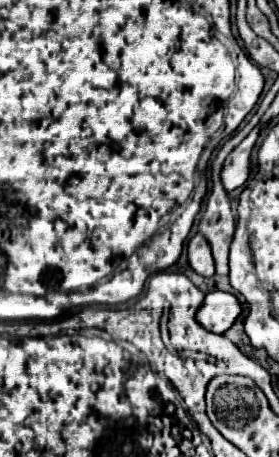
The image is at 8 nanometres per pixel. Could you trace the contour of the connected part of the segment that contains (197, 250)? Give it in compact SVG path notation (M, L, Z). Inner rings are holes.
M194 234L188 242L188 264L200 276L206 276L206 278L214 276L212 252L210 252L210 246L208 246L206 238L200 236L200 234Z

